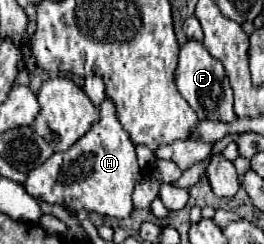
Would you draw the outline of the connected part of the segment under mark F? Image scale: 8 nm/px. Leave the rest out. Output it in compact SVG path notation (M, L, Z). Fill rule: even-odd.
M188 40L182 48L180 48L180 62L178 68L174 72L174 82L178 92L184 96L184 100L194 108L194 112L198 114L200 120L208 118L208 120L234 120L234 108L232 108L232 88L228 84L224 66L220 60L212 58L210 52L204 48L202 42L196 40Z

